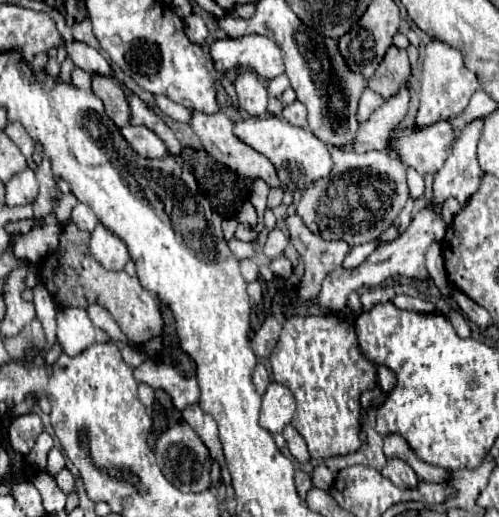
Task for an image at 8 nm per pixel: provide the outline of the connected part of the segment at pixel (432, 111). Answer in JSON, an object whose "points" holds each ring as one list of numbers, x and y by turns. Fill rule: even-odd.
{"points":[[432,41,426,47,426,55,424,55,424,69,422,69,422,91,420,91,420,107,416,113,416,125,418,127,428,127,436,121,442,119,452,119,456,115,460,115,472,93,480,87,476,75,472,71,466,69,462,53,452,49,450,45,442,43,442,41]]}

